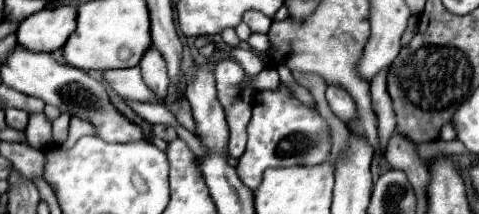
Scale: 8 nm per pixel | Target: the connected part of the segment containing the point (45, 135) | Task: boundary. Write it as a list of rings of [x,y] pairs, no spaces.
[[[43,112],[31,114],[25,132],[28,145],[42,149],[52,141],[52,121]]]

